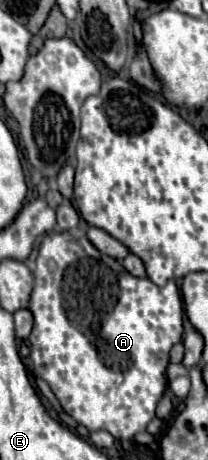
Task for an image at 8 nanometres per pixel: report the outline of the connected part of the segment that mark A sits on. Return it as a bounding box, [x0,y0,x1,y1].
[28,232,182,438]

